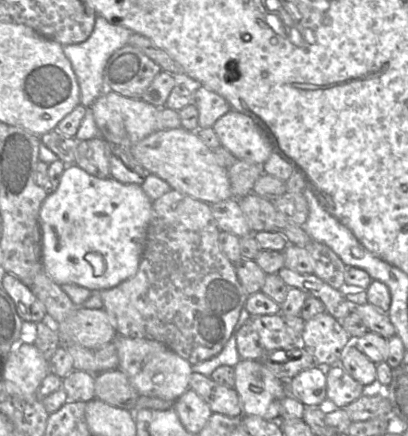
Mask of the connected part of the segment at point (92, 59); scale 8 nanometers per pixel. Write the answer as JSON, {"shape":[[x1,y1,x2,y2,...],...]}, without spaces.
{"shape":[[98,16,94,29,87,40,78,44,70,44,63,47,64,54,71,63,80,88,80,104,90,107,94,101,106,90,104,86,104,68,108,59,118,49,128,44,130,36,134,32,107,21]]}

